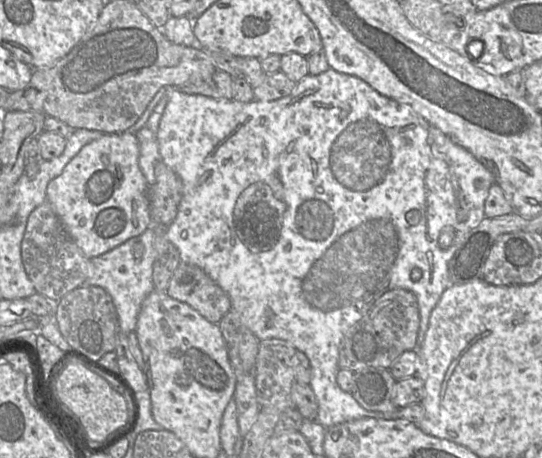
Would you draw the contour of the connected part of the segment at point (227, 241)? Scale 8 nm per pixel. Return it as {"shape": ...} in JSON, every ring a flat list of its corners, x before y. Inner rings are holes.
{"shape":[[331,68,320,75,307,74,296,83,290,95,272,101,240,102,203,94,188,94,179,88,167,88,169,88,168,102,160,120,157,140,160,160,180,177,183,185,177,216,165,227,165,236,179,251,181,263,198,266,216,282,229,296,231,310,238,314,241,323,260,341,286,340,297,351,307,356,312,369,309,386,318,402,318,414,314,421,329,428,365,417,384,419,383,413,364,409,352,393,343,391,337,383,337,373,340,369,339,353,344,337,385,293,394,289,406,289,415,295,418,303,420,322,413,349,418,351,428,329,431,312,450,285,451,258,461,246,465,233,477,227,485,218,484,203,489,188,495,183,493,174,469,151,452,142,409,106,381,95,360,78],[447,226,453,227,456,235,448,248,440,248,438,238,442,229],[414,268,418,268,422,273,418,280,411,278]]}

